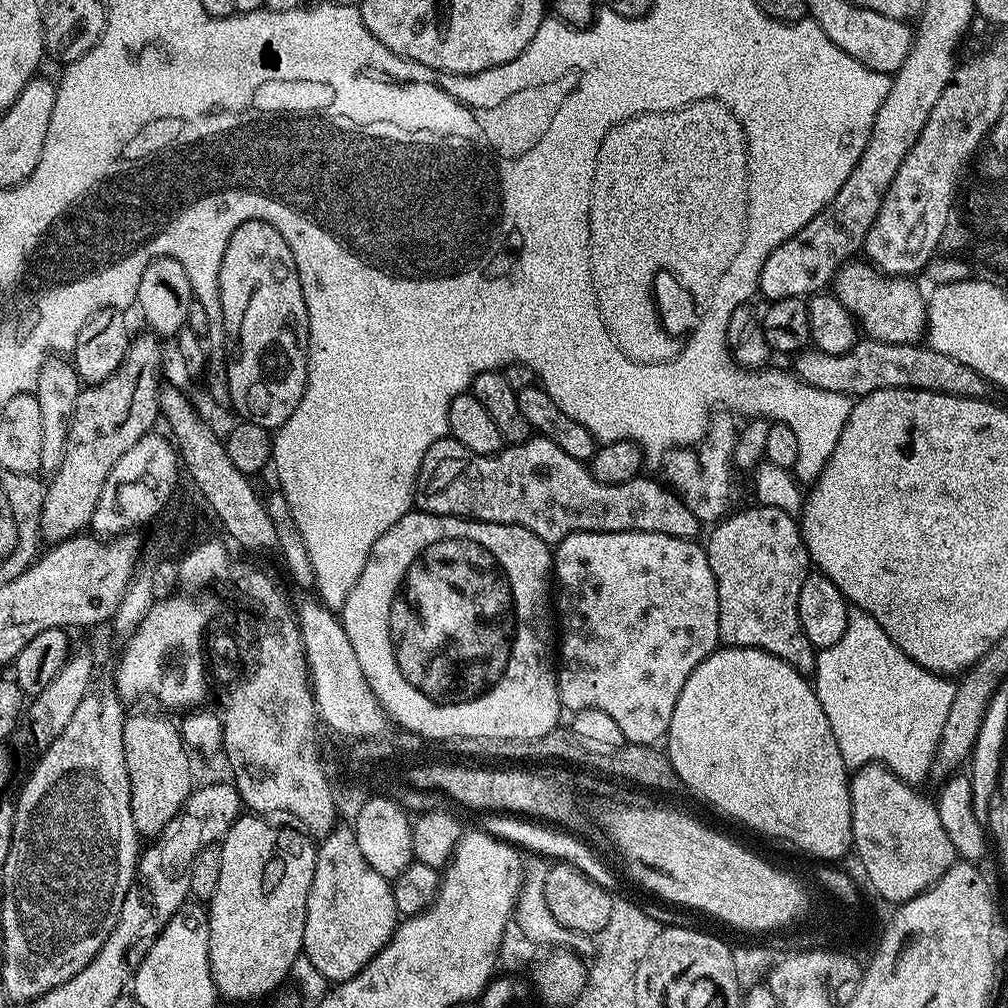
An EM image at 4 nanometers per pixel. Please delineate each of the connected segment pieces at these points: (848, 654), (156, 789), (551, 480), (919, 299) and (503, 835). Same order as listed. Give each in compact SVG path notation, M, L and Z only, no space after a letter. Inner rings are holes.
M852 608L849 611L846 632L842 634L842 638L838 638L838 642L834 642L834 646L819 649L816 654L816 670L814 673L816 697L818 702L822 702L822 710L826 710L830 730L834 730L834 742L838 742L838 750L842 750L842 758L845 764L852 770L858 769L864 764L882 764L893 772L899 780L905 780L906 783L913 786L920 786L920 783L927 778L928 770L930 772L934 766L936 743L940 741L942 726L946 726L946 714L950 714L950 702L954 702L954 694L956 693L956 684L948 680L951 679L918 666L918 662L914 662L901 648L894 646L894 642L886 634L886 630L882 630L882 626L878 626L875 618L866 614L861 608Z
M152 712L129 715L124 722L124 753L130 778L130 810L134 826L141 837L159 837L160 831L180 812L194 790L194 768L188 761L189 749L181 737L179 727L164 716Z
M539 434L529 436L528 439L523 440L520 444L509 444L501 447L500 451L492 453L491 456L474 454L466 446L458 443L457 440L445 438L434 442L434 446L430 446L430 450L426 450L426 454L422 458L420 472L416 475L414 504L419 511L432 512L436 516L462 516L466 520L481 520L487 524L522 526L526 530L530 530L530 534L542 538L545 544L549 546L559 544L560 541L575 532L657 532L658 534L670 534L674 538L682 538L683 540L696 540L699 537L699 532L702 531L702 525L699 518L690 510L690 506L683 504L676 497L675 492L661 483L659 479L657 479L658 481L644 479L637 478L630 482L622 482L621 484L603 484L598 482L593 478L591 472L588 471L585 461L570 458L570 454L566 454L566 450L558 450L558 446L554 446L554 442L550 442L548 437Z
M849 262L836 273L834 294L856 317L859 327L869 337L891 344L914 344L925 335L928 326L928 305L925 293L912 278L885 276L867 262Z
M488 812L481 813L477 818L477 829L496 840L506 841L517 849L532 853L545 859L568 864L584 876L590 878L595 884L608 891L613 891L618 884L613 872L602 862L601 858L580 839L570 835L569 831L559 827L508 813Z

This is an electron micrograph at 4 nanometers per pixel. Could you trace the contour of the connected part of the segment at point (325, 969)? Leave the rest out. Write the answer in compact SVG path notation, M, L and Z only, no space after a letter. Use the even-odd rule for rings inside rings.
M337 823L331 833L317 845L315 872L307 896L306 930L303 931L303 955L317 967L329 983L344 983L356 976L389 943L400 921L391 883L386 881L362 856L355 829L348 823Z

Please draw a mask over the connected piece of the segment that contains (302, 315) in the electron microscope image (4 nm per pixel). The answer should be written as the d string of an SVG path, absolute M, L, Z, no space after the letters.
M261 220L242 222L242 226L230 234L230 242L226 242L218 288L226 330L226 383L231 407L236 407L241 421L278 430L290 414L294 414L298 402L302 402L308 381L308 311L306 298L302 298L302 282L298 282L298 270L294 266L294 254L290 254L286 238L282 238L274 226Z

